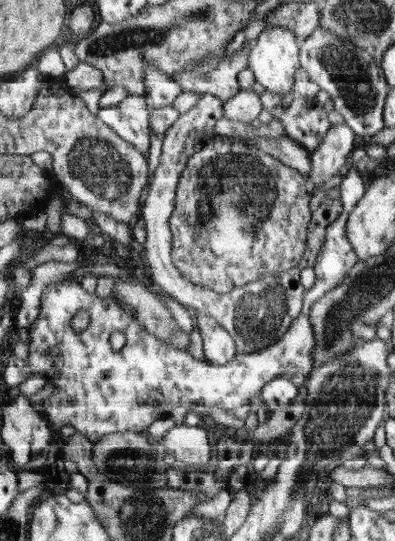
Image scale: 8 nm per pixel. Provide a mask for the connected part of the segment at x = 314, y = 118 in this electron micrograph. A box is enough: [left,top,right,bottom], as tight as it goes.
[260,89,332,153]

